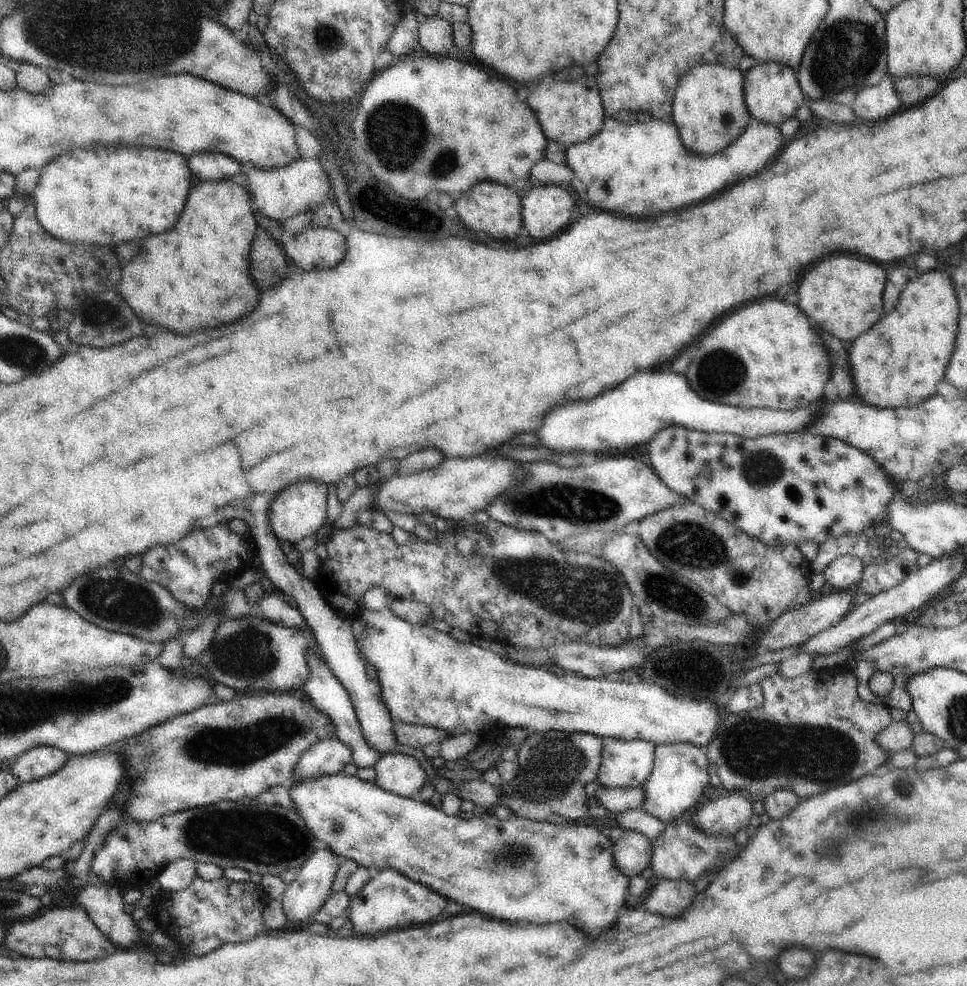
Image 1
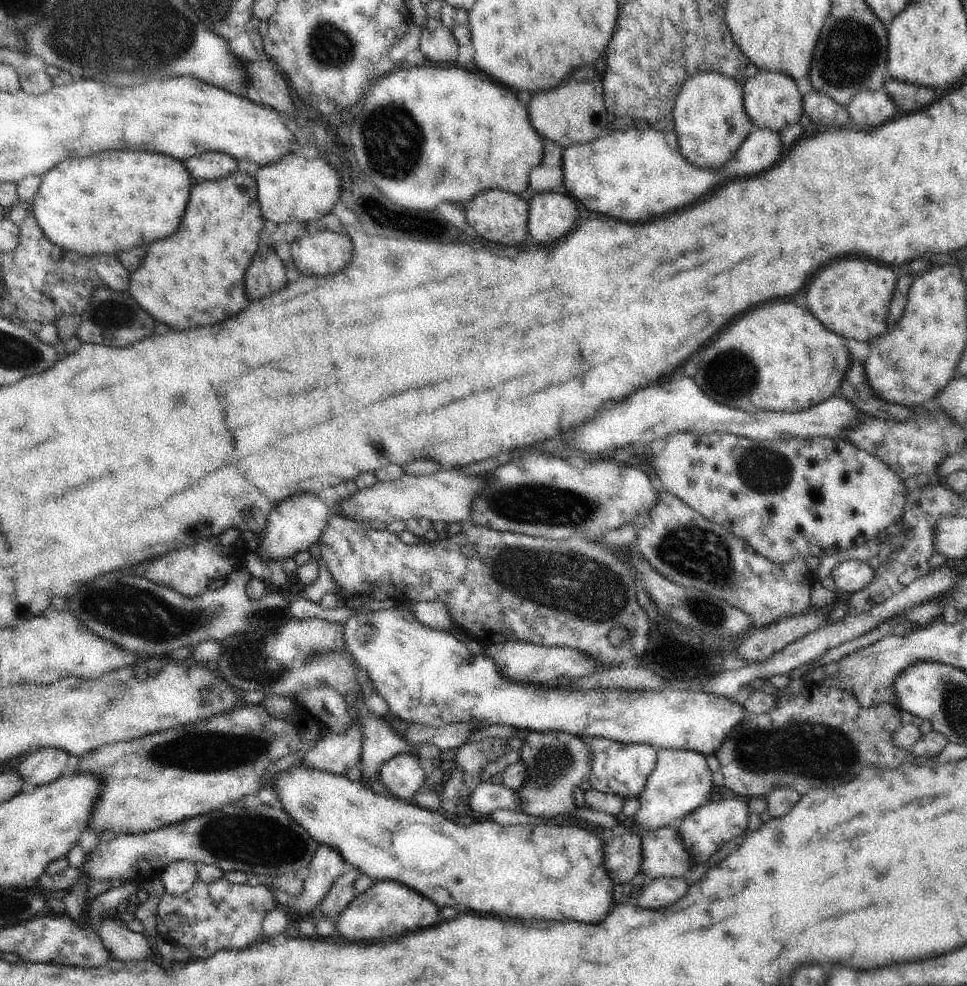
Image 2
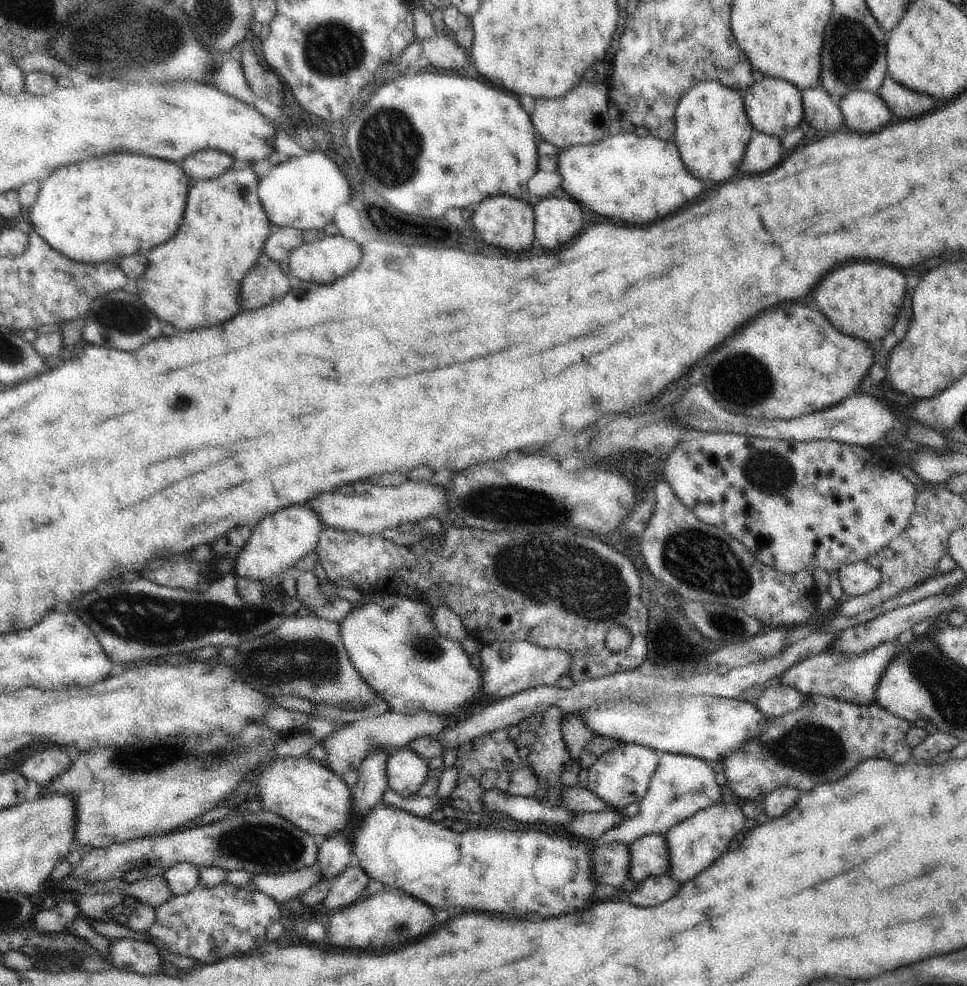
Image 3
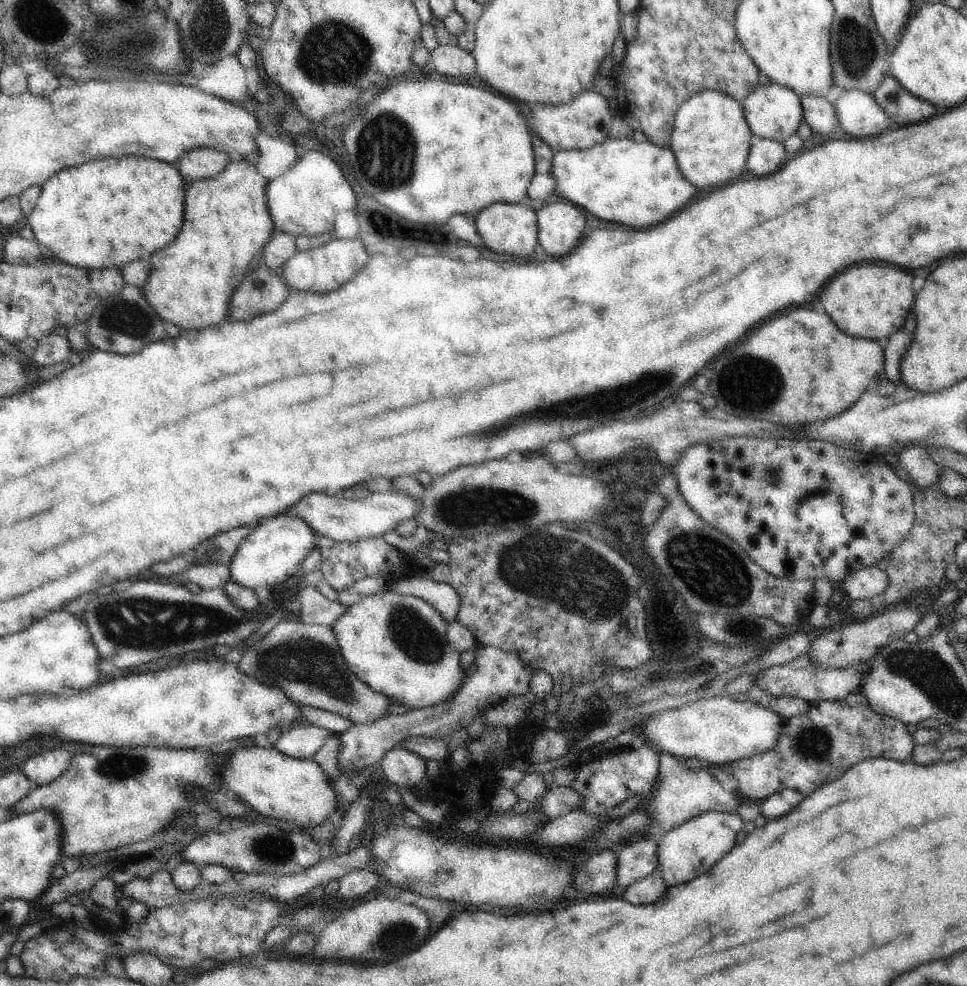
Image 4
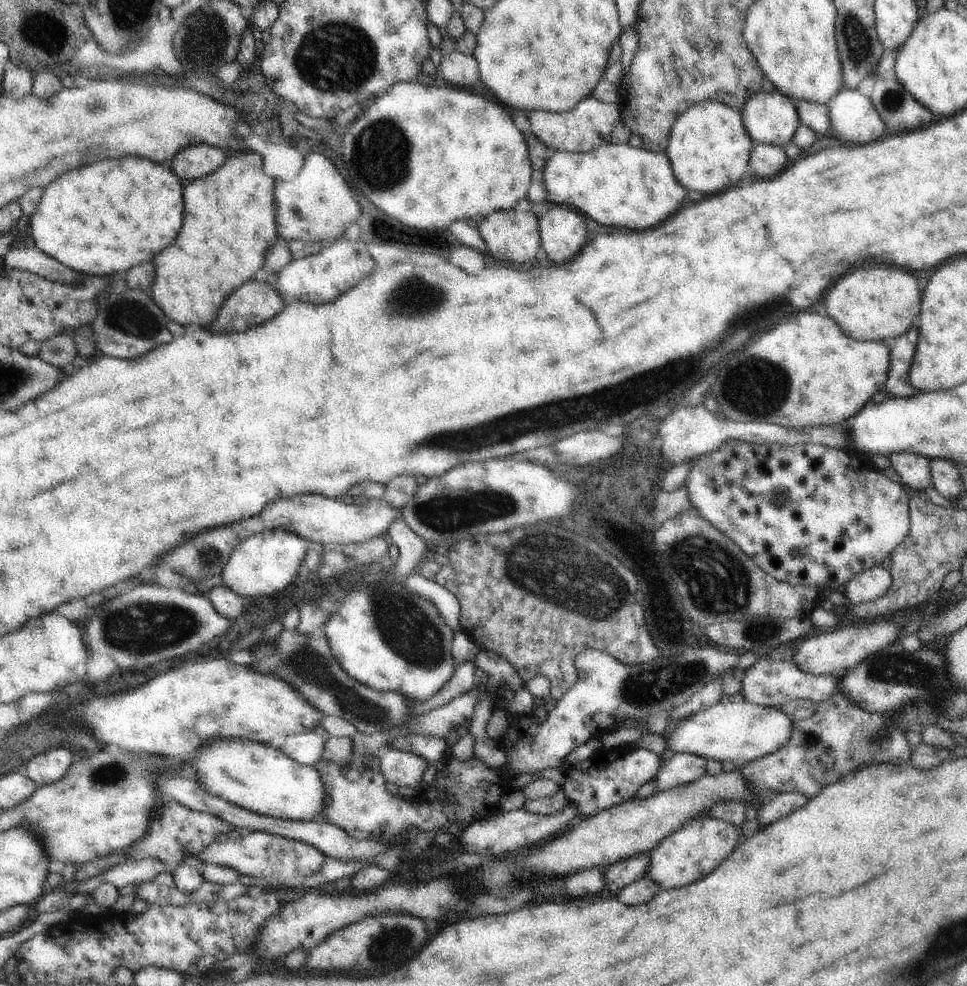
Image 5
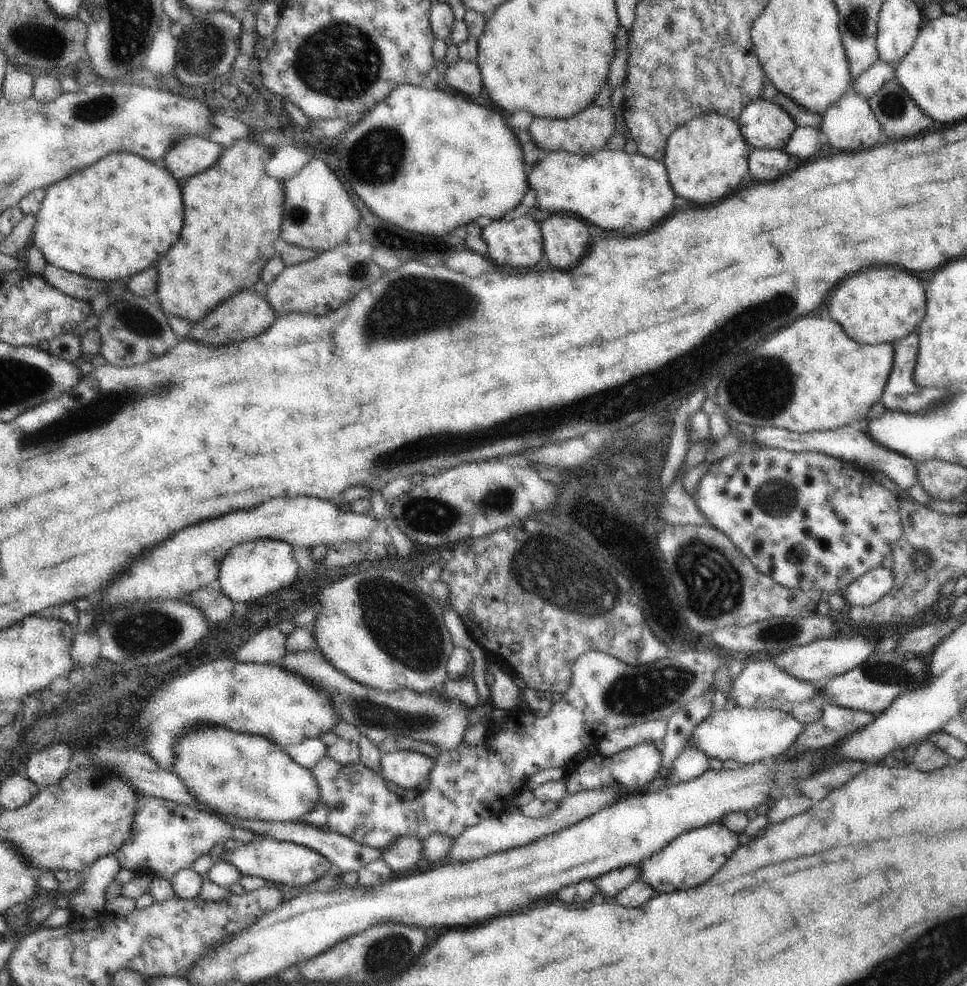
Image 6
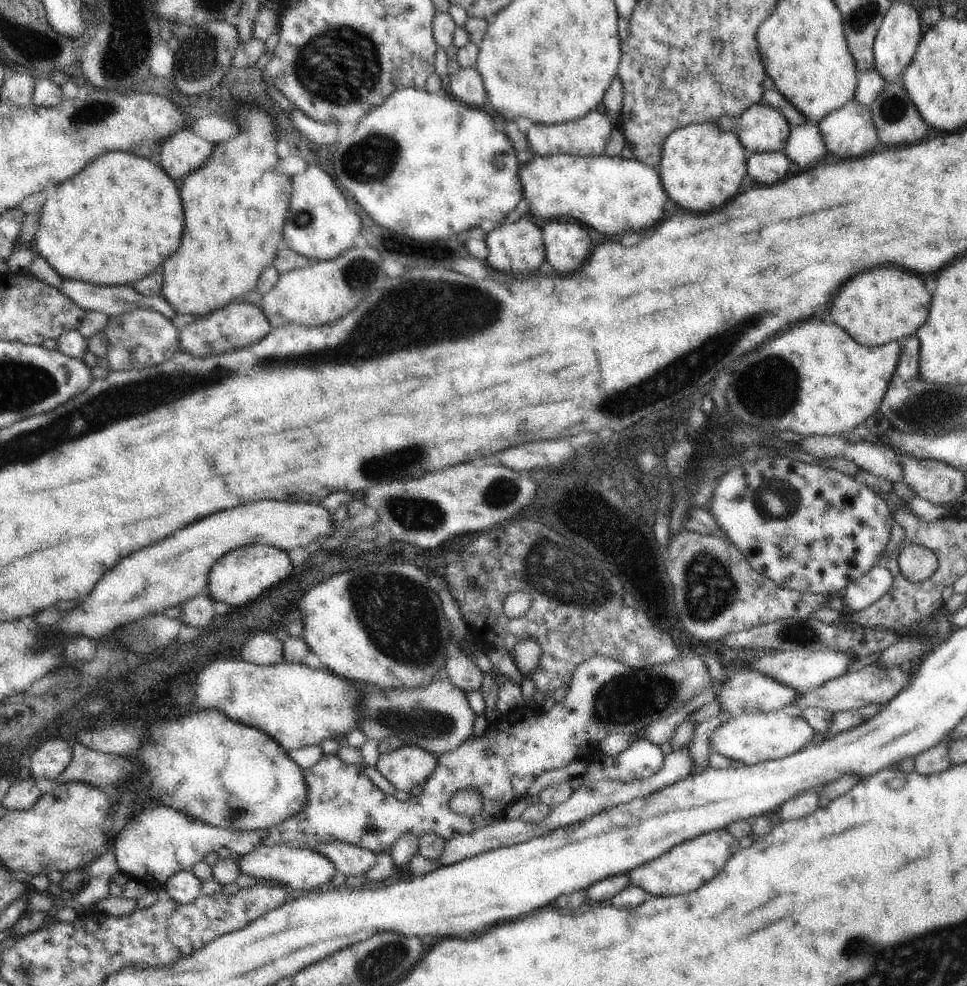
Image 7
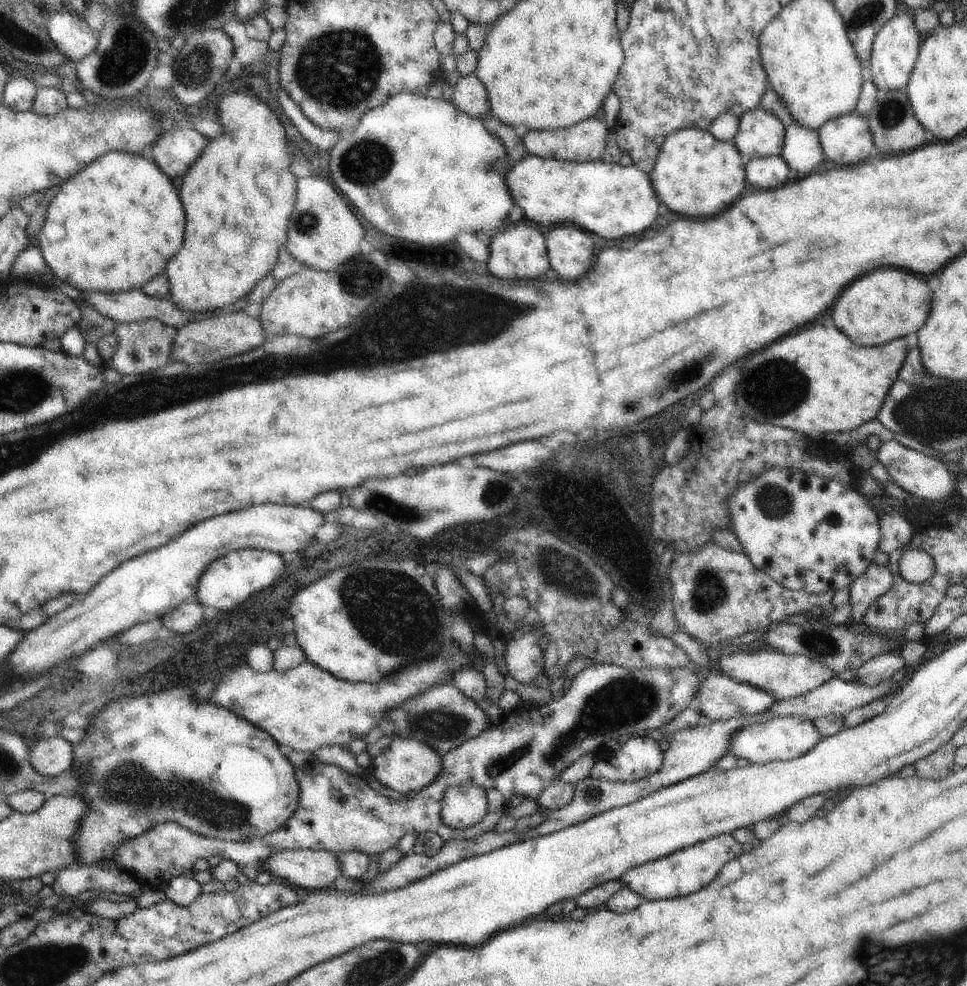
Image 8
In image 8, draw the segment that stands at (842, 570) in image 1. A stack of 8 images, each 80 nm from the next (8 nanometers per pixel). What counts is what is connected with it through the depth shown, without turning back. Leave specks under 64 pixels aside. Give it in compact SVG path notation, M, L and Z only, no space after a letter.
M876 558L859 577L849 584L849 602L853 604L851 618L859 625L865 625L863 618L868 607L892 586L893 574L884 561Z

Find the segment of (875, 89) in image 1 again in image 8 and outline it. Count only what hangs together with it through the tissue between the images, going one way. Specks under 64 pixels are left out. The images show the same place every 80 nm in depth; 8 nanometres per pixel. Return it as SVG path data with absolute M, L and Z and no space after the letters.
M848 113L829 120L817 130L824 160L838 166L864 162L874 148L868 119Z

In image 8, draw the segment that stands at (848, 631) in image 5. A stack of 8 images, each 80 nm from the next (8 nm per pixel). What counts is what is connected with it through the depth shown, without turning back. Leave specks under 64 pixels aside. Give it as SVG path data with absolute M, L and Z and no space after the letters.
M766 648L752 653L732 649L732 654L723 654L718 666L727 677L739 683L759 687L760 690L773 695L776 701L787 701L808 694L835 676L835 673L822 662L822 658L811 659L806 655L787 655Z

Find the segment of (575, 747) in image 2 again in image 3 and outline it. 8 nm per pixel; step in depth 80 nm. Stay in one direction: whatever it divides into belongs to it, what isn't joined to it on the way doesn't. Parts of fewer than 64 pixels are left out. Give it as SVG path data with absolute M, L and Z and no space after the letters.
M555 705L554 707L550 708L548 712L546 712L543 716L543 720L540 724L536 732L537 742L530 746L530 754L527 758L528 765L532 770L537 774L539 778L539 786L543 783L548 781L551 785L556 786L556 788L549 788L550 791L548 792L547 796L547 804L552 806L556 805L559 806L559 792L562 792L562 789L565 787L558 782L560 775L563 774L565 771L561 768L562 763L566 762L569 764L568 770L570 768L571 763L574 760L578 759L577 755L569 754L566 752L566 746L562 740L562 734L560 732L560 724L562 713Z

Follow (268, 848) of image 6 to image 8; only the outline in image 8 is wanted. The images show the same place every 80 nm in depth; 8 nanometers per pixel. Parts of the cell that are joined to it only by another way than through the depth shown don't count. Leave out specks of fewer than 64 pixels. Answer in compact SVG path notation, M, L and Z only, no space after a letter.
M310 849L285 850L272 855L263 865L263 871L310 892L330 890L335 880L343 876L336 854Z

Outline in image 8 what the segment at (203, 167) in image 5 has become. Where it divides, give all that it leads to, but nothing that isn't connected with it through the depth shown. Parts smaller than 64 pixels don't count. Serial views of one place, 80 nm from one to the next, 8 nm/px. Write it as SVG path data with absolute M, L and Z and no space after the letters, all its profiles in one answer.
M171 128L154 144L150 157L171 179L184 177L185 172L200 158L208 139L196 128Z

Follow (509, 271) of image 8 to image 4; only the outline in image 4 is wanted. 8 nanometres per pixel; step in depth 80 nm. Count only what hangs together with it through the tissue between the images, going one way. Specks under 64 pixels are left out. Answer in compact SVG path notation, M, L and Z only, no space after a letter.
M494 203L481 210L480 214L474 215L473 219L484 244L496 254L510 254L510 256L528 258L534 254L534 250L538 246L538 238L536 238L537 216L532 207L526 208L518 203Z

